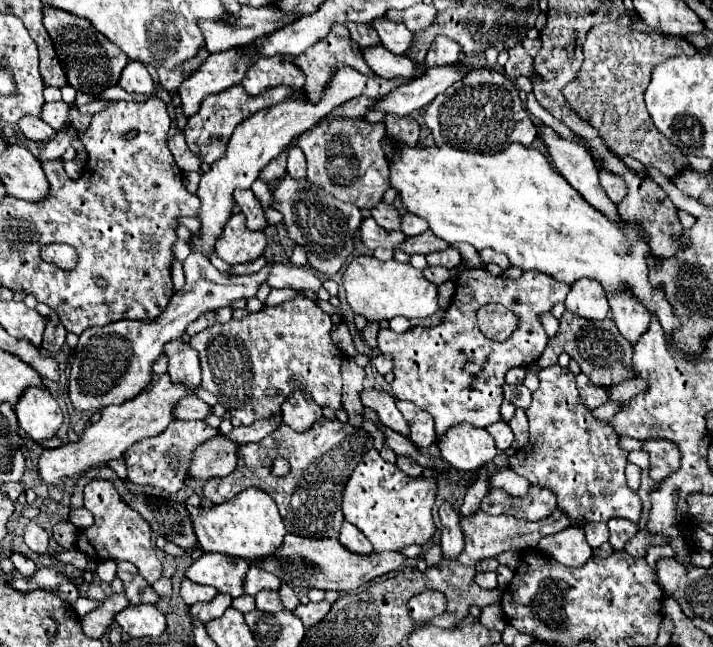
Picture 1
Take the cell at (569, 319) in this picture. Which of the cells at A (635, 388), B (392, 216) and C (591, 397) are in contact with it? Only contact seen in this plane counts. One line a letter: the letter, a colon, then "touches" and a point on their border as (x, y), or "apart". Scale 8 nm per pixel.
A: touches (623, 381)
B: apart
C: touches (592, 381)

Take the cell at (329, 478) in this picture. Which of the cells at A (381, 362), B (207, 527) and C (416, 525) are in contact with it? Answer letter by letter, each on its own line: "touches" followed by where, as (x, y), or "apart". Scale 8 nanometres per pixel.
A: apart
B: touches (264, 492)
C: touches (347, 482)

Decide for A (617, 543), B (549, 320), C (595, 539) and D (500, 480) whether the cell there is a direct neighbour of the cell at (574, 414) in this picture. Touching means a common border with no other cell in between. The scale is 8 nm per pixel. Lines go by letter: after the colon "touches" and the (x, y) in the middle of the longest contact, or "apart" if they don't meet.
A: touches (624, 518)
B: apart
C: touches (593, 521)
D: touches (520, 475)

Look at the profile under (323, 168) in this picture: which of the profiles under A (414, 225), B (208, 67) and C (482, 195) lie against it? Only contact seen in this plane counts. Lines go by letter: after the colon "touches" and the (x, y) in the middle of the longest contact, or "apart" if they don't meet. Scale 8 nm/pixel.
A: apart
B: apart
C: touches (385, 159)

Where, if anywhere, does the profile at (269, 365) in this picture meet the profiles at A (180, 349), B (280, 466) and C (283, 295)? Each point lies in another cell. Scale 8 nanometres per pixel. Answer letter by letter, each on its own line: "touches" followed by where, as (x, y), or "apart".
A: touches (199, 361)
B: apart
C: touches (283, 301)

